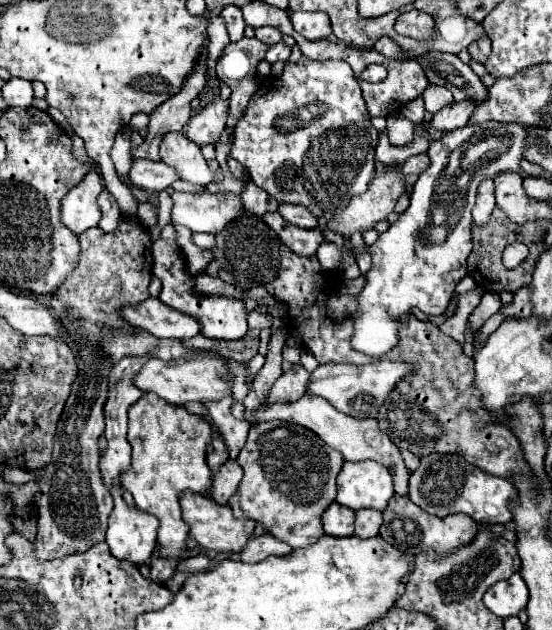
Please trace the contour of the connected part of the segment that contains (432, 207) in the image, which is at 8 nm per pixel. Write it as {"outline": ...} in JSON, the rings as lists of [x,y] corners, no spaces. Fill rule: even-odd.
{"outline":[[[485,121],[481,125],[467,125],[459,131],[445,133],[441,139],[431,139],[427,155],[431,165],[423,171],[413,187],[411,205],[399,219],[379,235],[379,239],[369,247],[371,253],[371,269],[363,275],[365,287],[357,295],[357,309],[351,315],[353,319],[353,335],[349,339],[355,351],[363,351],[365,355],[379,359],[399,343],[401,331],[401,317],[411,315],[413,309],[425,311],[429,315],[443,315],[449,307],[451,295],[455,293],[457,283],[467,275],[467,257],[473,249],[471,243],[471,209],[477,201],[477,187],[485,179],[495,179],[497,173],[521,171],[521,159],[527,151],[527,137],[529,127],[519,123],[499,123],[499,121]]]}

